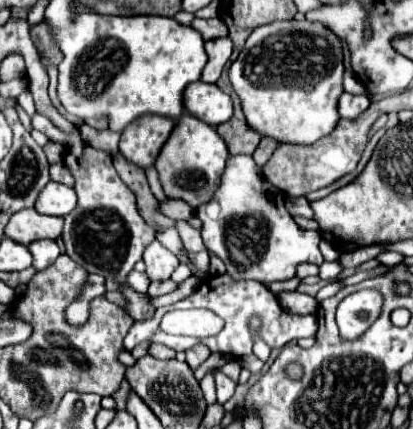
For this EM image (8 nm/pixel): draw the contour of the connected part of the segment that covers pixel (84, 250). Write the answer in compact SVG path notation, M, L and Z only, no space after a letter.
M35 115L33 129L45 133L49 141L61 143L65 147L65 165L69 167L71 175L75 177L75 193L77 193L77 207L73 213L67 213L63 225L63 243L67 255L85 267L87 273L103 275L105 279L113 279L121 285L121 295L125 297L125 313L133 321L147 321L153 319L155 307L151 305L151 297L147 293L139 293L127 287L125 277L133 269L133 265L141 259L145 247L155 241L155 231L143 221L137 211L135 195L131 189L119 179L113 159L107 151L95 149L83 141L79 129L65 133L55 127L45 115Z

